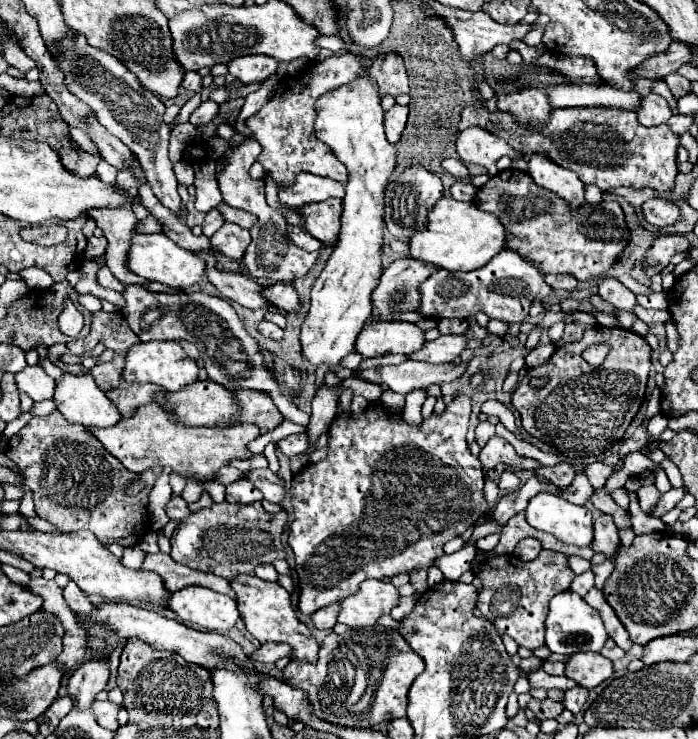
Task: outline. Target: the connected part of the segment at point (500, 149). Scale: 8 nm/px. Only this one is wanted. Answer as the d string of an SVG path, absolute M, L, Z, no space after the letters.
M478 126L466 128L464 132L458 134L456 150L466 164L482 164L482 166L486 166L491 176L497 174L496 160L502 156L510 156L510 152L514 152L506 144L506 140L502 140Z

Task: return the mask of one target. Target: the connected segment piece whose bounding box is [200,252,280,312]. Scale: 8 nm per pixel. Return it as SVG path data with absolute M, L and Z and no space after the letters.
M202 252L200 256L208 264L206 266L208 280L222 292L224 298L234 300L250 310L264 310L264 312L280 310L280 308L274 308L274 304L270 304L270 300L262 300L262 288L266 288L264 284L258 284L256 280L252 280L246 274L228 274L228 272L216 270L216 260L208 252Z

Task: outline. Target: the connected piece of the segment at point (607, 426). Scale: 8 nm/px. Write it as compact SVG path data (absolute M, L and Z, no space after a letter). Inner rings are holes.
M620 326L588 328L582 340L558 346L546 364L528 370L526 378L514 390L512 404L520 412L522 428L570 460L606 454L624 438L626 428L632 424L646 398L646 384L652 368L650 356L652 348L640 334ZM600 342L608 342L610 352L606 360L594 368L582 358L582 352ZM532 376L548 378L546 386L534 388L530 384ZM568 430L572 430L572 436L568 436Z

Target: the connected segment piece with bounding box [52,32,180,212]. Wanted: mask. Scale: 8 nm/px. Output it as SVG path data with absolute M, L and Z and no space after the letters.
M74 32L64 36L62 40L58 40L56 48L58 48L58 56L52 58L58 64L60 72L64 74L64 82L68 90L78 100L88 104L94 110L98 122L104 128L108 128L116 138L120 138L136 154L156 198L172 212L180 210L180 196L176 190L178 182L172 170L172 162L168 160L170 128L164 124L162 118L166 110L164 102L156 94L144 90L138 78L130 70L126 70L126 66L118 58L98 48L92 48L82 34Z

